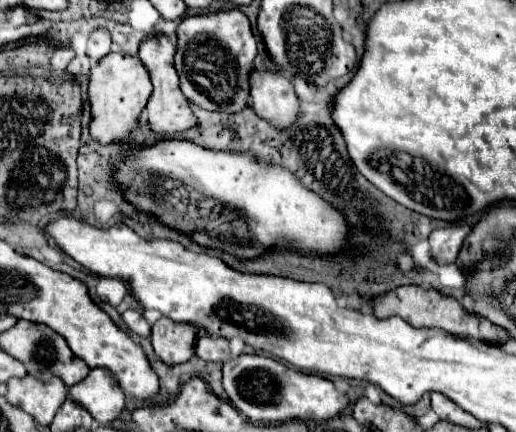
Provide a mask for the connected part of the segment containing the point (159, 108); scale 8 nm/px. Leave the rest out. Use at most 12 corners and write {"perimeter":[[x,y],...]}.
{"perimeter":[[164,35],[140,45],[154,85],[146,111],[158,135],[198,127]]}

